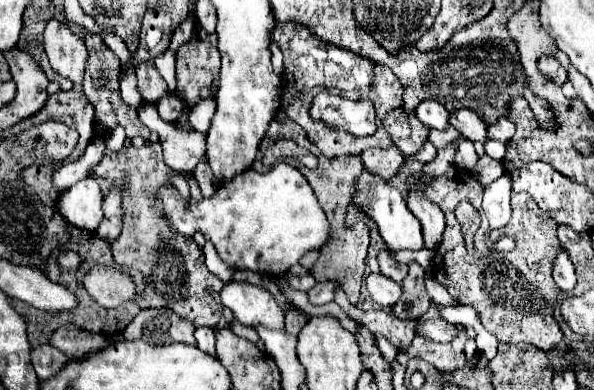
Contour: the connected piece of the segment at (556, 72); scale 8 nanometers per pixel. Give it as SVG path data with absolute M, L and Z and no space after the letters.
M542 56L542 60L538 62L538 70L540 70L546 78L554 80L558 86L562 86L562 84L568 80L566 70L560 66L560 62L558 62L554 56Z

